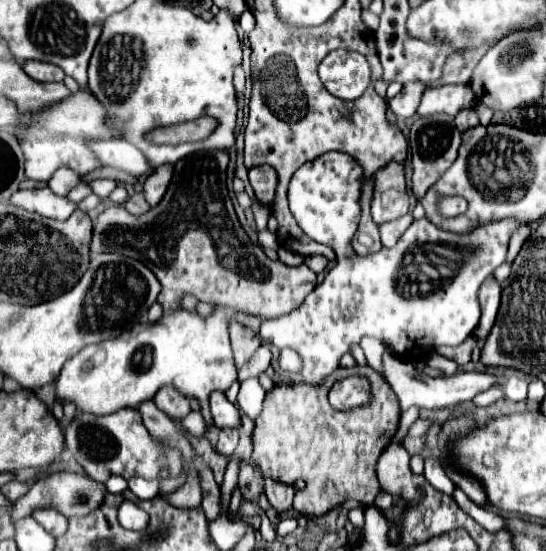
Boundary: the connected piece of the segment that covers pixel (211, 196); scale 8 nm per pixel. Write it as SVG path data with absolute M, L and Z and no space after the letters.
M222 150L196 152L182 158L174 166L174 176L168 186L168 192L156 208L142 216L132 216L130 212L126 212L124 206L108 206L98 216L94 224L90 252L118 252L146 264L162 284L162 292L156 302L162 306L164 314L180 310L182 298L186 294L192 294L202 302L224 304L236 312L240 310L246 314L256 314L262 320L290 314L290 310L296 310L304 302L304 298L314 290L316 274L306 264L292 268L280 260L270 260L264 254L264 250L248 238L248 234L238 222L232 200L228 196L226 166L228 154Z

